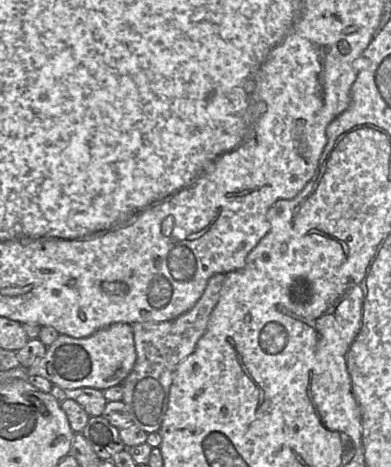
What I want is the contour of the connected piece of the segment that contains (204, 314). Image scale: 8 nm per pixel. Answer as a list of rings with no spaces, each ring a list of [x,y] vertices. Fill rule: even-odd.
[[[225,274],[212,276],[193,308],[173,320],[132,324],[136,362],[121,383],[122,401],[126,405],[132,423],[146,433],[159,432],[168,408],[173,374],[178,365],[194,351],[197,342],[205,333],[224,281]]]

